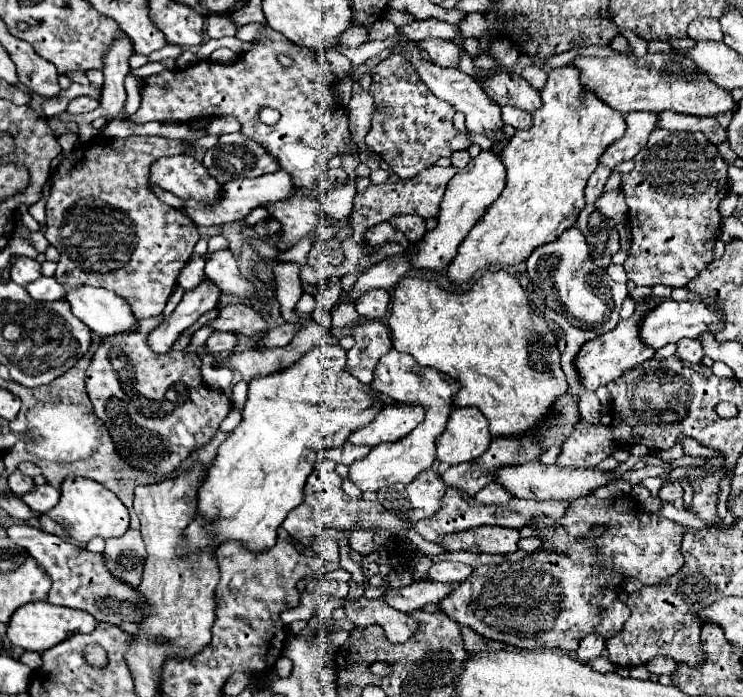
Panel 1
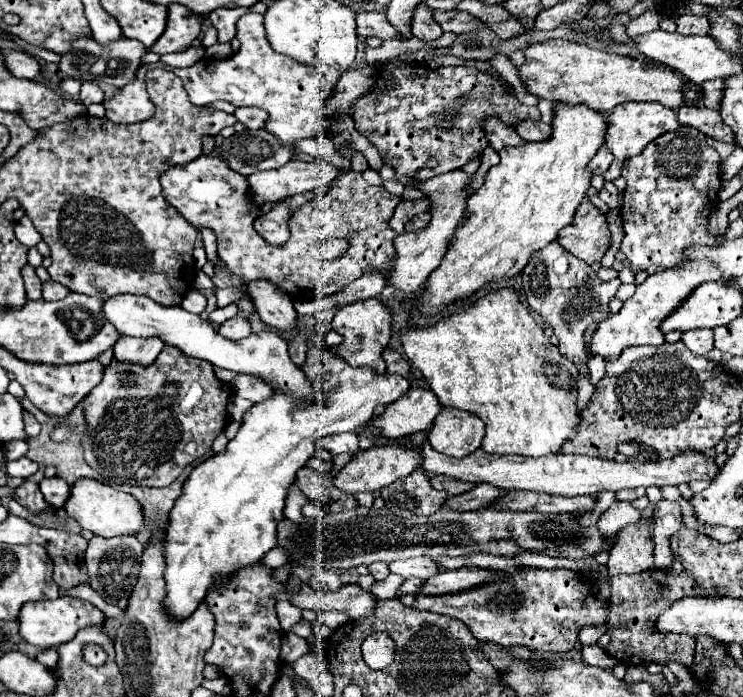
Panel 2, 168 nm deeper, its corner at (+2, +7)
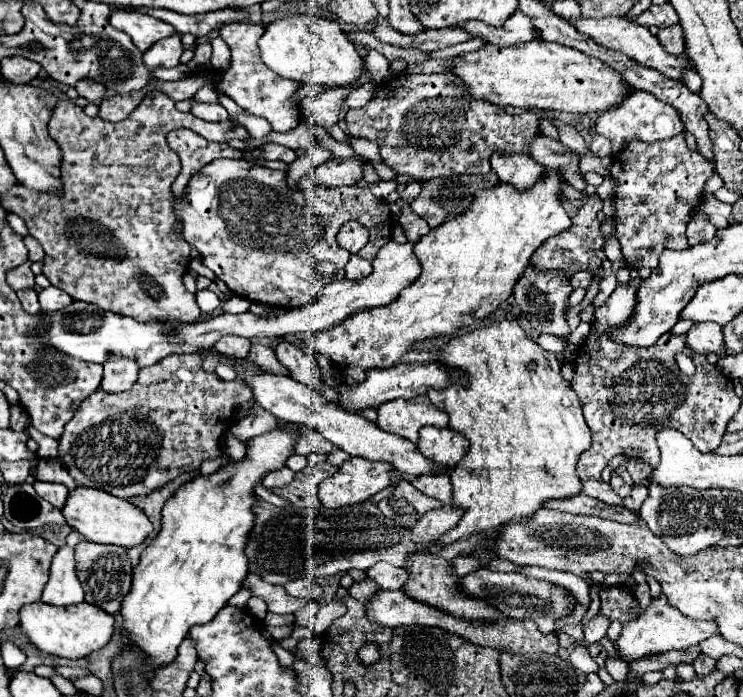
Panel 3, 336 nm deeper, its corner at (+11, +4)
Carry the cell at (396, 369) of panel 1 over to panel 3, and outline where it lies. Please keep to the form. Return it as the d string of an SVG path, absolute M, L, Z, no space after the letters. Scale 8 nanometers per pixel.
M348 459L340 471L320 483L318 499L322 507L338 509L368 501L392 483L392 467L388 463L372 463L366 459Z

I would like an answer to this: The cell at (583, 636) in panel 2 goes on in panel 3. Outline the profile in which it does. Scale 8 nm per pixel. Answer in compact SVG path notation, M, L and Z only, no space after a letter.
M604 615L592 617L590 623L584 627L584 639L586 639L586 643L590 645L590 643L596 643L596 641L604 639L608 627L610 627L610 619L608 617L604 617Z

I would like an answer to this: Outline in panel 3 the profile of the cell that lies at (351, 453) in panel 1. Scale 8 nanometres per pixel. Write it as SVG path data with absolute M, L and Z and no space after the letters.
M298 427L300 429L300 433L302 433L302 437L298 439L298 443L296 443L296 447L294 447L294 453L298 453L298 455L304 455L304 457L308 457L310 453L324 453L324 455L328 455L332 449L336 449L332 443L328 443L328 439L324 439L318 431L306 431L304 433L304 427Z

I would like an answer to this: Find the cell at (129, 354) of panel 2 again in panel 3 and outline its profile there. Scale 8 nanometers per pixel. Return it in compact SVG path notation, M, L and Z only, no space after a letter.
M108 359L104 363L104 379L100 389L106 393L122 393L128 391L138 379L138 367L128 363L128 359Z

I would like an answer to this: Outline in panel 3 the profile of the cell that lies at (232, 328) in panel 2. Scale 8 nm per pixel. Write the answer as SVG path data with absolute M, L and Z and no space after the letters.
M228 335L216 343L216 351L228 357L246 357L250 351L250 341L238 335Z

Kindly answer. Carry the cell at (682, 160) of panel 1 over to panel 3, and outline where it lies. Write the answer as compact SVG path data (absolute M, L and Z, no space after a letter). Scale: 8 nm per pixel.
M676 135L672 139L666 139L664 143L640 143L638 139L632 139L628 147L624 147L620 153L614 155L610 175L616 181L616 195L614 195L614 207L616 207L616 231L618 241L622 245L624 259L630 269L654 269L658 265L658 257L664 249L688 249L686 241L686 225L690 217L694 215L696 207L700 205L704 183L712 177L714 165L704 161L704 157L698 151L692 151L686 147L684 135Z

